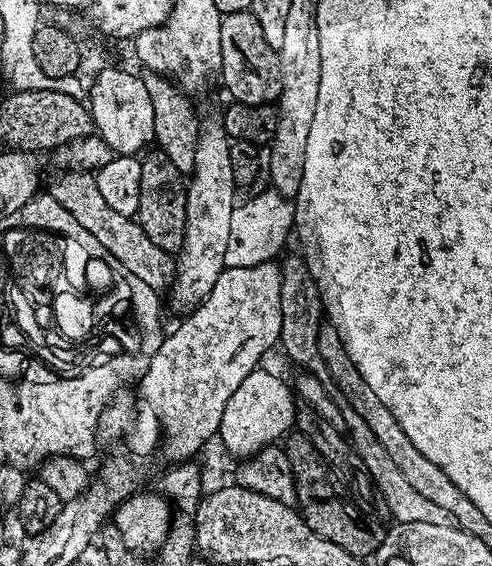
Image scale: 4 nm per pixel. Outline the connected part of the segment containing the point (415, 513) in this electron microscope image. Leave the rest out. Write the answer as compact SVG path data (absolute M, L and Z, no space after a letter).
M344 407L343 414L347 423L346 435L349 437L350 444L355 448L355 453L360 456L361 462L364 463L364 470L374 485L378 499L383 499L384 506L395 515L394 519L398 523L429 522L436 526L456 526L453 514L448 514L442 506L429 502L429 498L417 494L417 490L413 490L413 486L409 486L409 482L401 475L401 470L397 470L397 465L389 459L385 446L381 446L381 442L377 442L373 430L369 430L365 418L361 418L361 414L357 414L357 410Z

